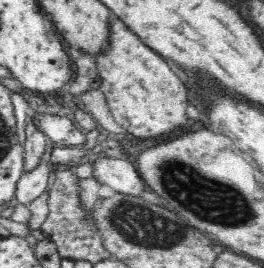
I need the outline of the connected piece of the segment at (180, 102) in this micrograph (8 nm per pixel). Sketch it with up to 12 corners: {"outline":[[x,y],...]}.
{"outline":[[119,18],[95,54],[125,132],[187,126],[185,84]]}

